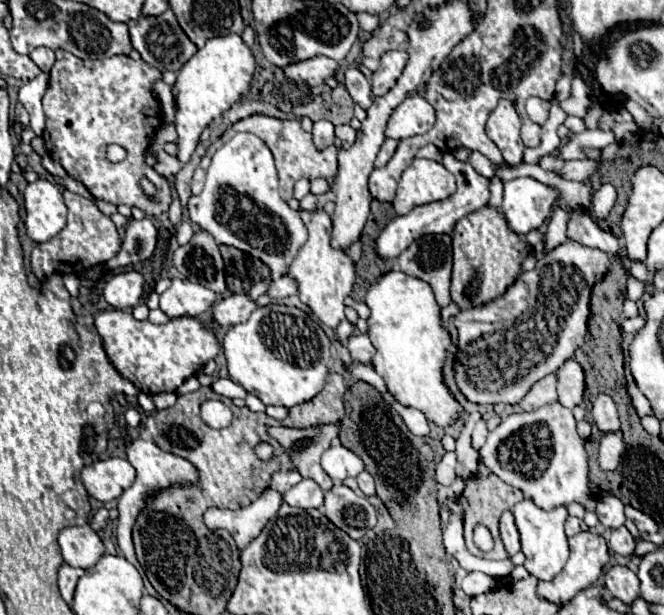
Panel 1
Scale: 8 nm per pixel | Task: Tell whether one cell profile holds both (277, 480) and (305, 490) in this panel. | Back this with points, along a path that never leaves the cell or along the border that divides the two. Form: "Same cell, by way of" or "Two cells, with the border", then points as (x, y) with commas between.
Two cells, with the border (283, 494), (286, 493), (286, 491), (289, 491), (293, 486), (296, 486), (300, 481), (302, 481), (303, 478)

